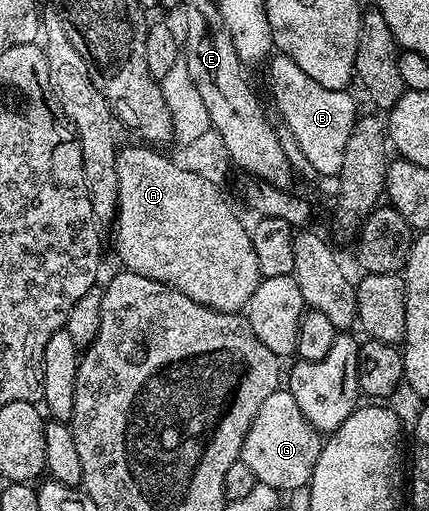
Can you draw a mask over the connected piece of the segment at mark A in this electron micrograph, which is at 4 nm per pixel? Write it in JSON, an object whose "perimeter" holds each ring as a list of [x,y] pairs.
{"perimeter":[[[137,145],[138,147],[123,146],[118,153],[116,161],[116,181],[118,182],[118,213],[116,216],[116,228],[114,239],[118,242],[118,259],[122,262],[121,266],[125,270],[143,275],[149,279],[155,279],[166,284],[167,287],[175,287],[178,291],[183,291],[188,297],[192,297],[192,301],[196,301],[205,307],[211,307],[217,311],[233,311],[241,312],[245,308],[246,303],[252,297],[252,293],[256,289],[256,285],[261,281],[260,265],[256,265],[256,249],[252,249],[252,241],[250,240],[250,231],[248,227],[242,224],[240,216],[234,212],[232,204],[226,200],[226,195],[219,184],[208,181],[207,178],[200,177],[199,174],[190,173],[186,169],[179,166],[177,162],[172,161],[166,155],[157,155],[155,148],[150,145]]]}

